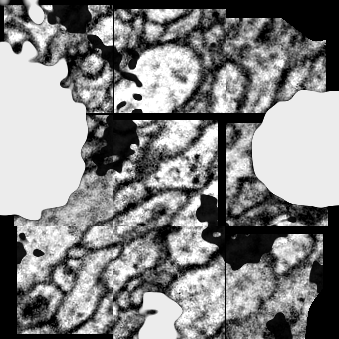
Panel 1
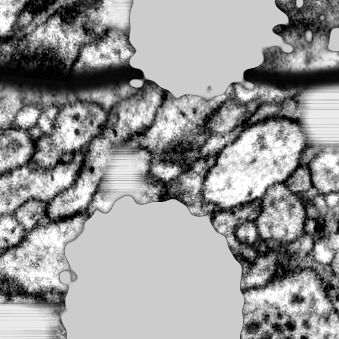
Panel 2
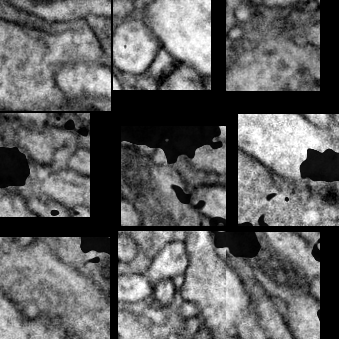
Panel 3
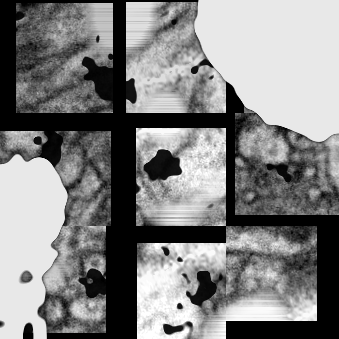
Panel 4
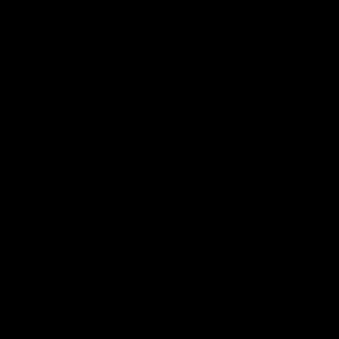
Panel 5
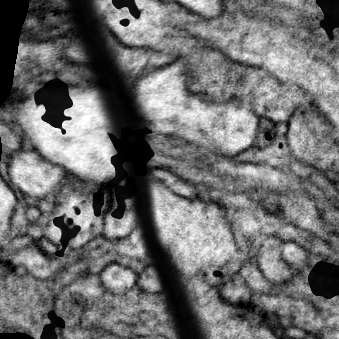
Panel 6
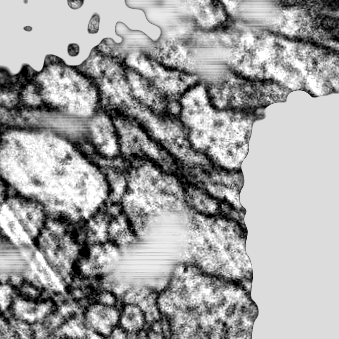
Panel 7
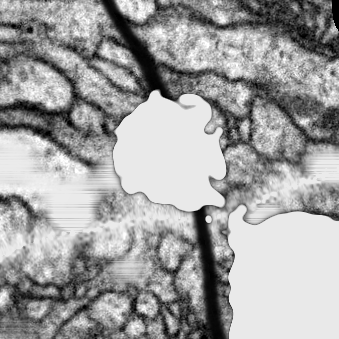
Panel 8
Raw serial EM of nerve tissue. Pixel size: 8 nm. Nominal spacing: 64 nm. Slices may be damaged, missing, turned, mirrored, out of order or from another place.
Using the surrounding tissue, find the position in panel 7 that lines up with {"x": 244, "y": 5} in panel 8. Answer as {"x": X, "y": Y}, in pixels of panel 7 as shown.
{"x": 312, "y": 19}

